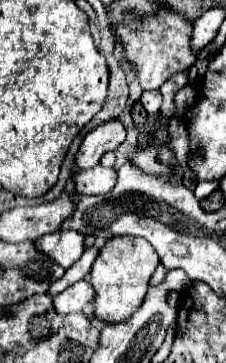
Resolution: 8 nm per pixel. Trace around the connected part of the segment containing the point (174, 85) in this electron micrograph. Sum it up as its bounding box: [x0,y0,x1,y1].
[160,73,188,115]

